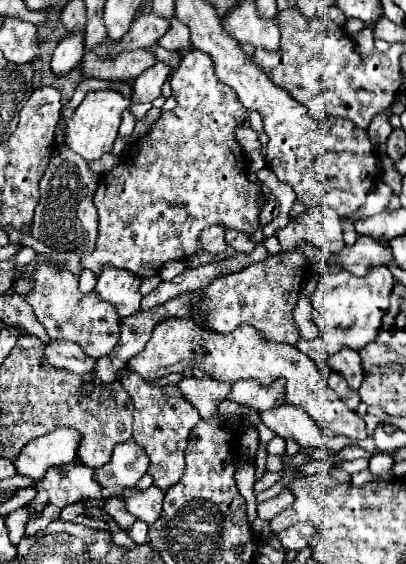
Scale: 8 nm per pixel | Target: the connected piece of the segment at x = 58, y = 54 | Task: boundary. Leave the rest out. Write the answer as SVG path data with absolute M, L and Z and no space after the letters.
M70 33L66 39L62 39L56 45L54 57L52 57L52 73L56 77L64 77L68 75L72 69L76 69L82 61L84 55L84 35L80 33Z

